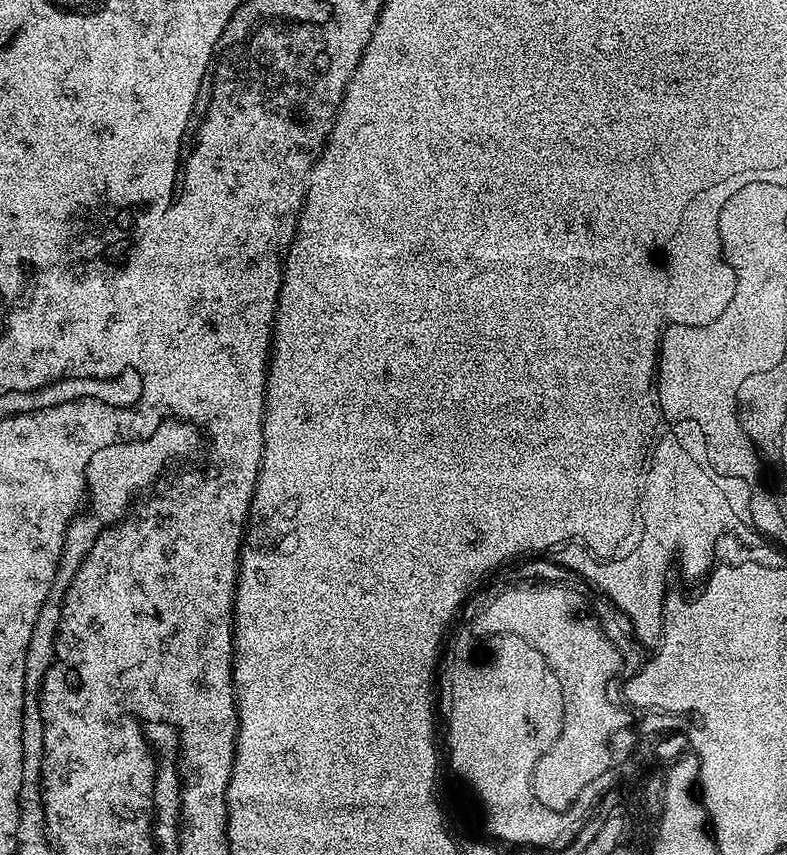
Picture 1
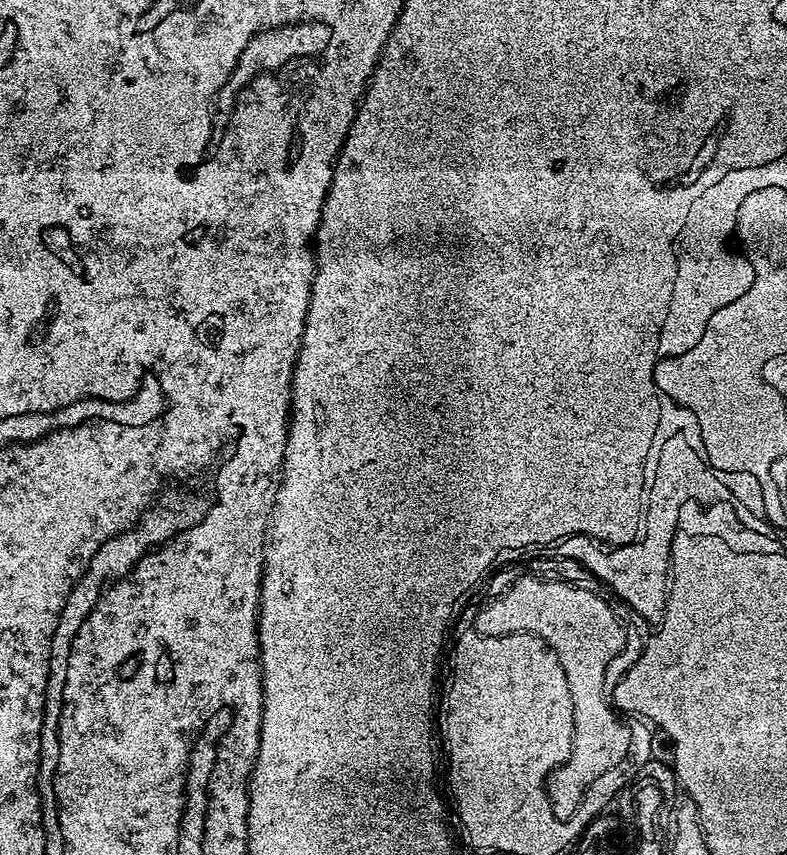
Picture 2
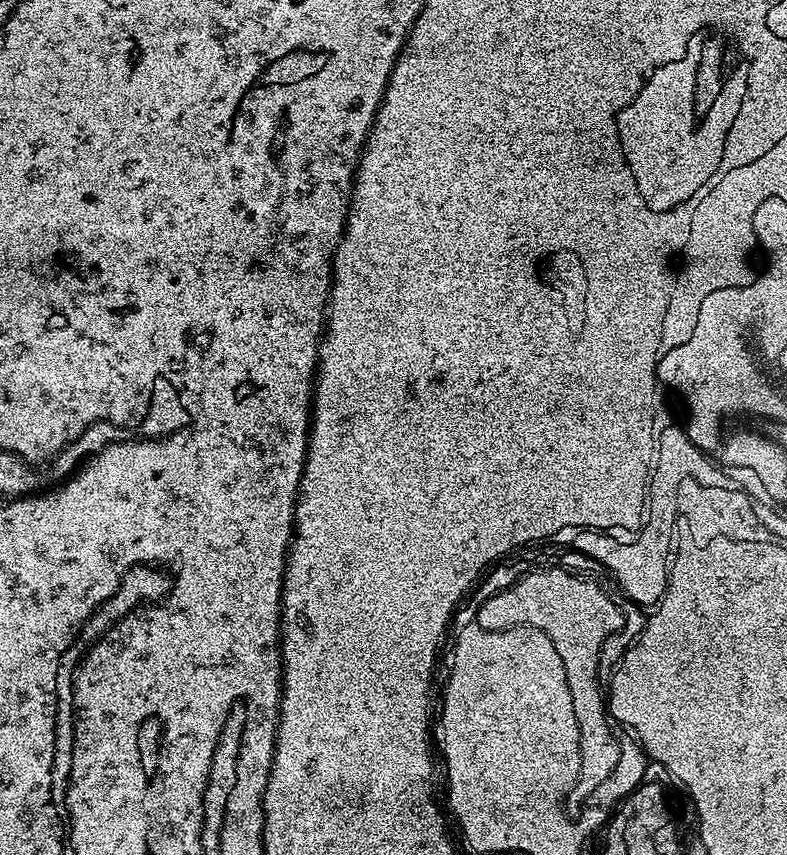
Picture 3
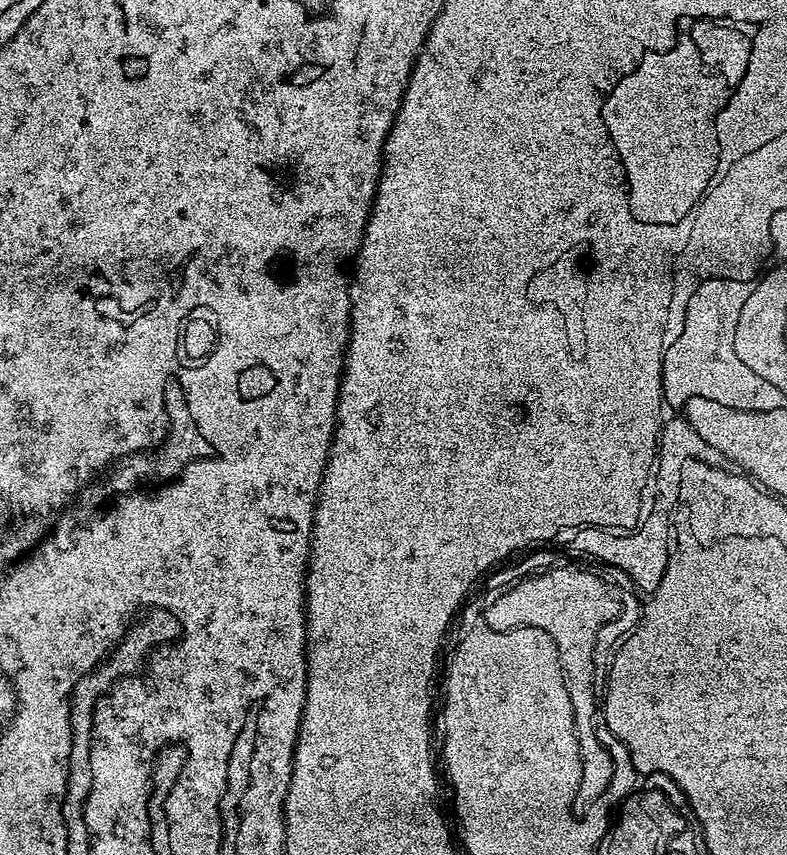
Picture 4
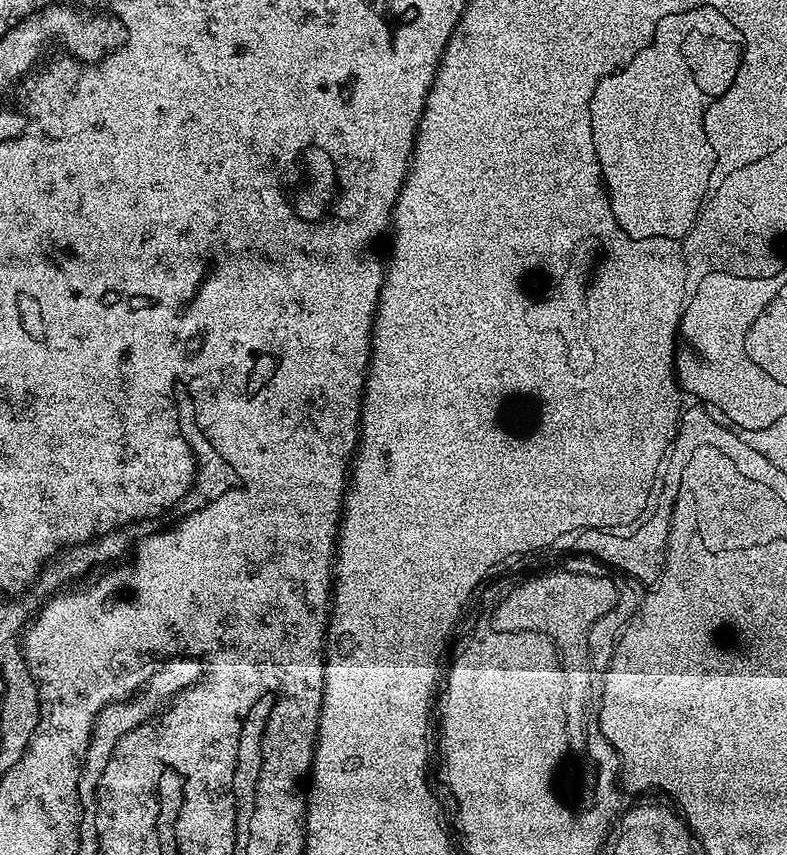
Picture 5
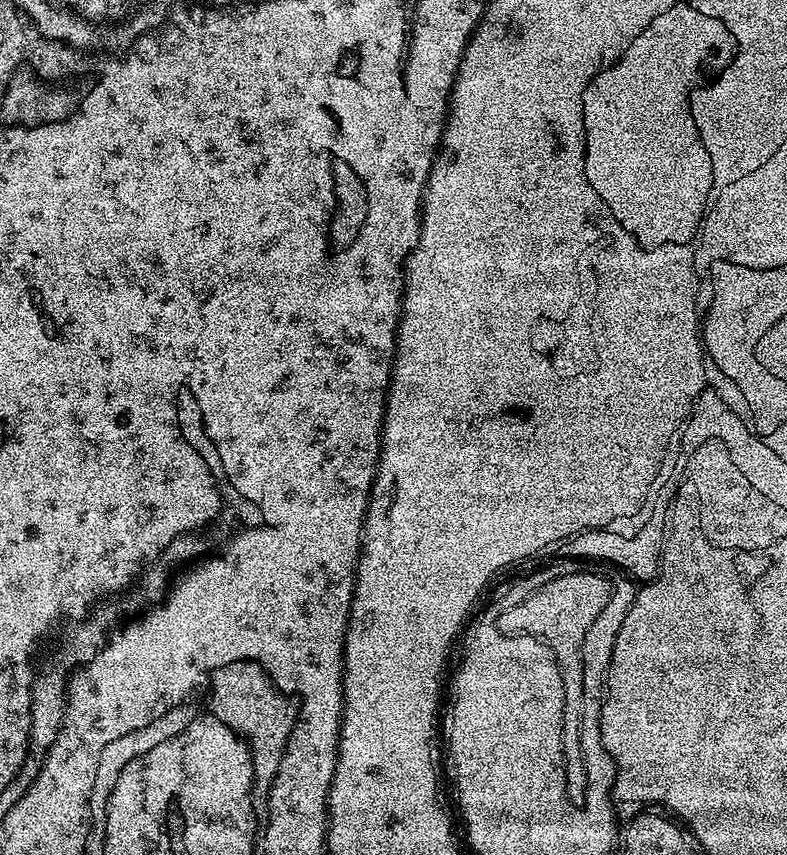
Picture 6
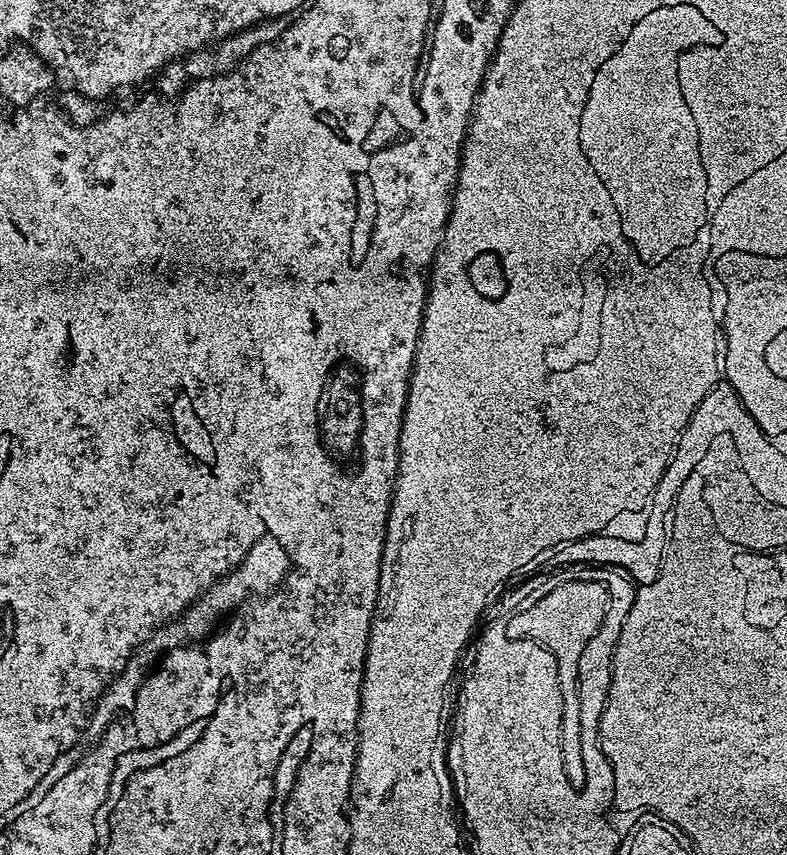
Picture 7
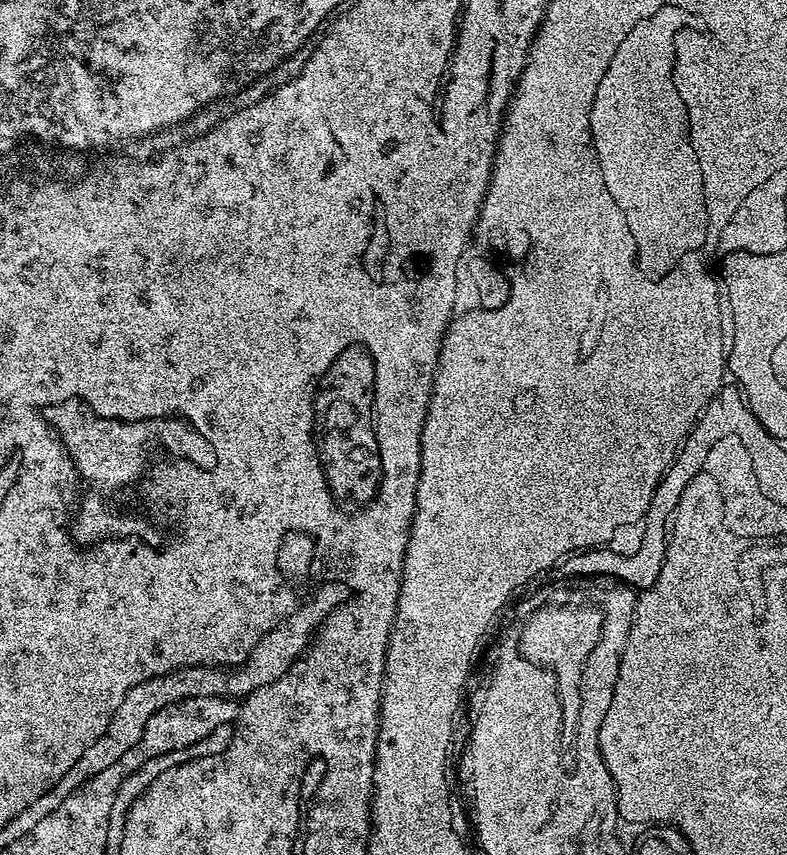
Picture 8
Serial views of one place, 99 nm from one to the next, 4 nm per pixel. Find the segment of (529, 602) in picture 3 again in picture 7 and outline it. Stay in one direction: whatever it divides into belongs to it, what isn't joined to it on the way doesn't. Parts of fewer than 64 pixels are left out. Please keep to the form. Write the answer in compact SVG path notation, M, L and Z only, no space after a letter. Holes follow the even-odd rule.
M585 578L585 580L568 580L565 584L560 584L557 588L552 588L549 590L545 596L540 596L536 601L533 602L529 608L524 608L521 612L516 612L514 614L508 614L503 617L504 621L508 623L508 632L514 632L514 634L510 634L510 636L520 636L520 634L526 634L526 636L534 636L534 638L544 638L544 642L548 642L548 646L558 654L558 658L560 658L560 668L562 668L562 680L564 680L564 696L566 696L566 722L564 722L564 748L570 748L570 746L566 746L568 744L568 740L570 740L570 744L576 744L576 692L572 692L572 680L576 680L576 675L578 675L578 658L582 658L582 646L586 646L586 642L590 642L590 638L594 638L594 634L598 630L598 626L602 626L602 618L606 615L606 608L609 604L609 597L607 592L607 585L604 583L600 583L598 581L594 581L591 578Z

